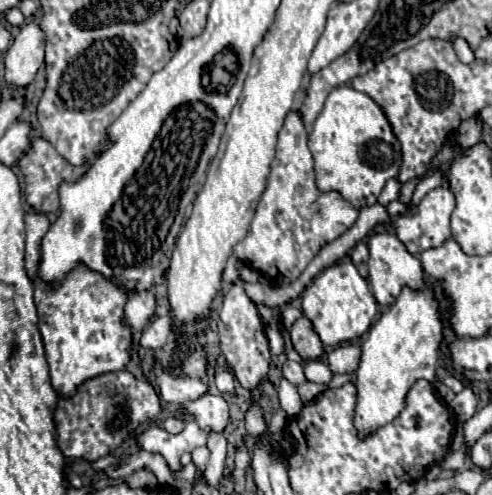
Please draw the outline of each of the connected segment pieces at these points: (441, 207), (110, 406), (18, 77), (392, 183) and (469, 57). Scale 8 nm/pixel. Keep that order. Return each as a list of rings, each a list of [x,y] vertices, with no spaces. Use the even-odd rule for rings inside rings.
[[[447,186],[431,190],[417,206],[417,212],[403,214],[393,220],[395,236],[407,250],[419,256],[423,250],[437,248],[451,238],[449,216],[455,208],[455,198]]]
[[[127,370],[101,374],[87,380],[73,398],[59,398],[55,410],[57,444],[65,456],[93,462],[121,446],[131,434],[155,420],[159,410],[159,396],[147,380],[137,380]]]
[[[39,22],[21,26],[19,36],[13,40],[5,54],[5,78],[11,86],[27,86],[45,60],[45,34]]]
[[[393,178],[393,180],[389,180],[387,184],[385,184],[385,188],[383,188],[383,192],[381,192],[381,196],[379,196],[379,204],[389,204],[389,202],[393,202],[393,200],[397,200],[399,198],[399,192],[401,192],[401,182],[397,180],[397,178]]]
[[[461,38],[453,40],[453,48],[461,61],[470,64],[475,60],[474,52],[465,44],[465,40],[461,40]]]

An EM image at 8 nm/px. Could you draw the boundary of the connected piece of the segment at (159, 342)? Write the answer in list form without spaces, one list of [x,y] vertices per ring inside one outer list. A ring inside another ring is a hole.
[[[171,314],[169,316],[159,316],[143,330],[139,344],[143,348],[153,348],[155,350],[155,348],[159,348],[167,342],[167,338],[171,336],[171,330],[173,330],[173,316]]]

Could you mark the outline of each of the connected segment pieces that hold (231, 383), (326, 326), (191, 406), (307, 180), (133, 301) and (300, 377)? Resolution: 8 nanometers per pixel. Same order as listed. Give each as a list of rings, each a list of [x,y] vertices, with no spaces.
[[[223,370],[215,376],[215,386],[219,390],[225,390],[229,394],[233,394],[233,388],[235,388],[235,376],[229,372],[229,370]]]
[[[349,260],[325,268],[303,292],[303,316],[313,322],[313,328],[325,346],[335,346],[361,338],[371,328],[375,314],[377,300],[369,290],[369,282]]]
[[[205,394],[199,400],[187,402],[181,406],[181,416],[191,414],[195,422],[207,432],[223,432],[229,424],[229,406],[223,396]]]
[[[289,112],[277,136],[277,154],[271,162],[267,188],[257,204],[251,230],[233,248],[241,262],[251,264],[253,270],[267,276],[275,284],[283,282],[281,286],[295,282],[319,250],[337,240],[359,218],[359,210],[343,200],[339,192],[323,192],[315,186],[313,154],[307,146],[307,138],[309,130],[303,126],[299,112]]]
[[[151,292],[131,294],[125,304],[125,322],[131,330],[139,332],[151,320],[155,312],[155,296]]]
[[[287,360],[283,364],[283,378],[289,380],[293,386],[299,386],[305,382],[305,374],[303,374],[303,366],[299,362],[291,362]]]

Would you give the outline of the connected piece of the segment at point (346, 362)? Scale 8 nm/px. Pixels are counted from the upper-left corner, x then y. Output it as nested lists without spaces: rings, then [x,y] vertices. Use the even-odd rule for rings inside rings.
[[[343,344],[329,352],[329,368],[335,374],[353,374],[357,370],[361,348],[355,344]]]

